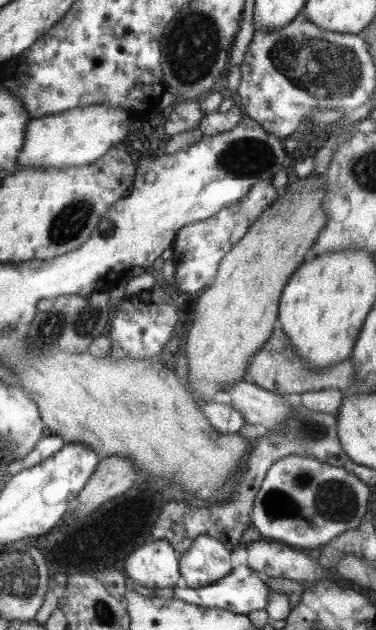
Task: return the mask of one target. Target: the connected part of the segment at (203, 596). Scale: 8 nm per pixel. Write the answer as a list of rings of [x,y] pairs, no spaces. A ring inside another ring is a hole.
[[[241,564],[241,566],[233,568],[227,576],[211,585],[197,589],[184,586],[173,587],[173,598],[194,606],[229,610],[235,614],[263,613],[263,610],[267,607],[267,598],[270,597],[271,591],[262,581],[262,578],[260,574],[251,570],[247,564]]]

